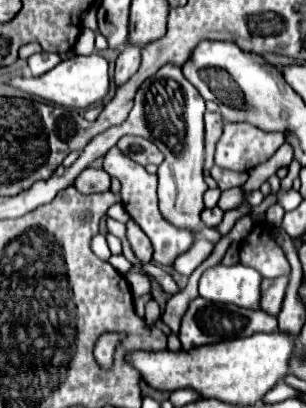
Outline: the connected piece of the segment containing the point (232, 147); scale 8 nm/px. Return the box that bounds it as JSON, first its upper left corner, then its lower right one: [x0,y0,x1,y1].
[214,124,284,172]

